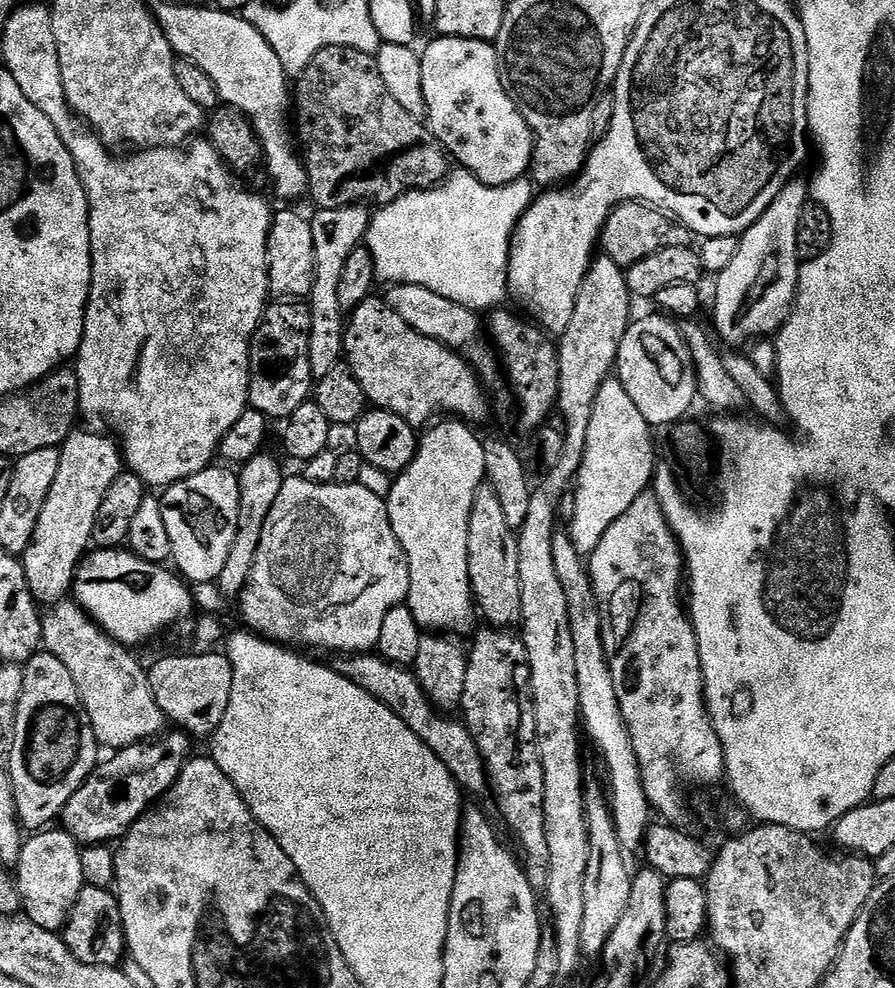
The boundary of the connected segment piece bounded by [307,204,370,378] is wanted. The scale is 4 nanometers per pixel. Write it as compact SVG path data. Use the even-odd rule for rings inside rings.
M351 204L338 210L321 208L313 213L310 219L314 234L314 286L307 306L310 310L310 370L313 377L319 378L330 374L330 370L345 359L346 313L338 303L338 286L342 283L342 270L346 270L350 254L365 243L370 212L363 204Z

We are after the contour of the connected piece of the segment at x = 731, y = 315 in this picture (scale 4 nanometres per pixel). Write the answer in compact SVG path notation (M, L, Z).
M793 178L788 185L770 202L768 209L740 236L738 254L734 254L734 262L726 266L715 277L716 280L716 326L720 336L728 346L747 345L761 338L771 337L780 331L792 314L792 305L796 303L796 287L800 281L800 265L798 254L798 218L802 218L802 210L810 203L810 188L800 178Z

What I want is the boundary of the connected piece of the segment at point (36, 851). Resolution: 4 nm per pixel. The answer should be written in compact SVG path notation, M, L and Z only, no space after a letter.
M40 830L25 839L20 851L20 861L14 866L14 883L20 894L20 906L26 919L34 922L34 926L42 926L42 930L59 933L74 910L74 902L78 902L78 894L86 885L82 878L81 845L76 843L69 832L52 831Z

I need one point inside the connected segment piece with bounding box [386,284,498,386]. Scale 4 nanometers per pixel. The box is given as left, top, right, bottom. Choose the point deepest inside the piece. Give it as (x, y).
(457, 326)

